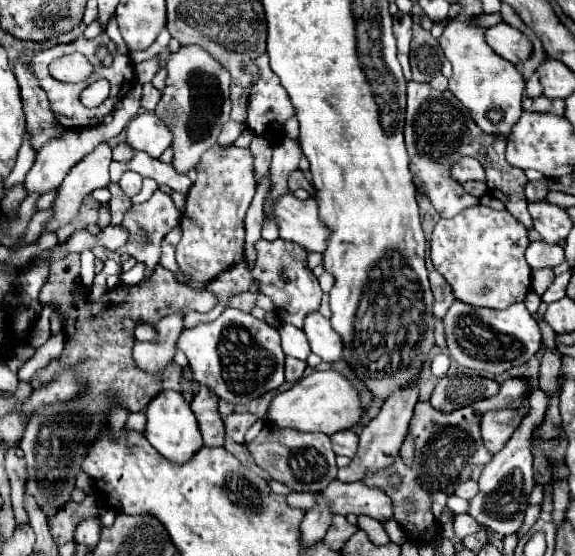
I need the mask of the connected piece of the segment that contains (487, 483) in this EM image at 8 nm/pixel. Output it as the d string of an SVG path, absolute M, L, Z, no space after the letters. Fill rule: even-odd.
M533 388L529 394L529 412L525 414L525 418L521 420L519 428L515 430L515 434L511 436L511 440L505 444L505 448L501 452L497 452L493 456L493 460L483 468L481 478L479 478L479 494L475 496L475 500L471 500L471 508L469 514L485 528L495 530L503 536L509 536L513 532L517 532L523 524L523 516L525 516L525 508L529 504L529 494L535 486L535 478L533 478L533 454L531 454L531 440L533 440L533 430L543 422L549 400L553 398L551 392L543 390L543 388Z

